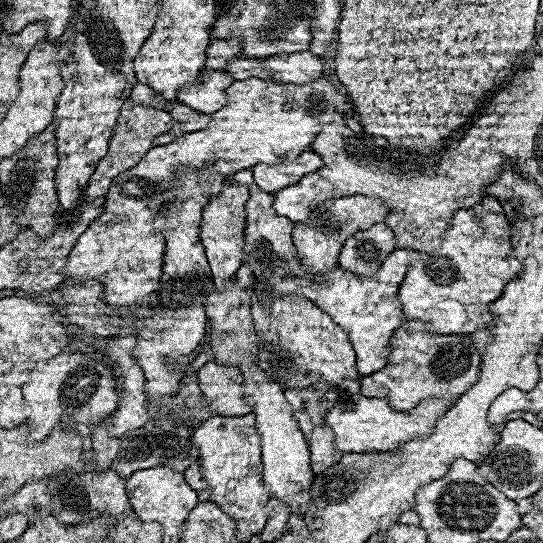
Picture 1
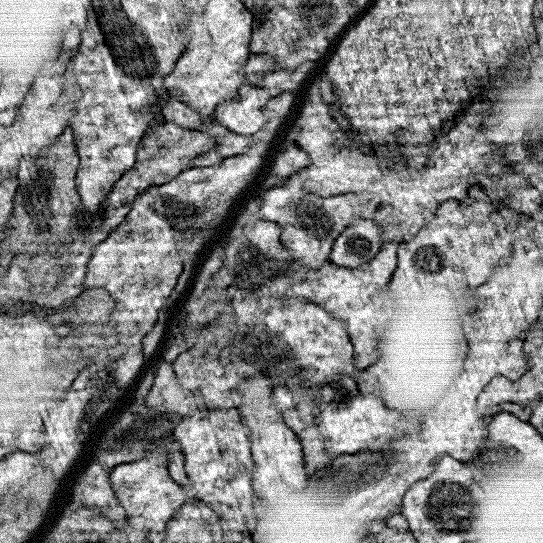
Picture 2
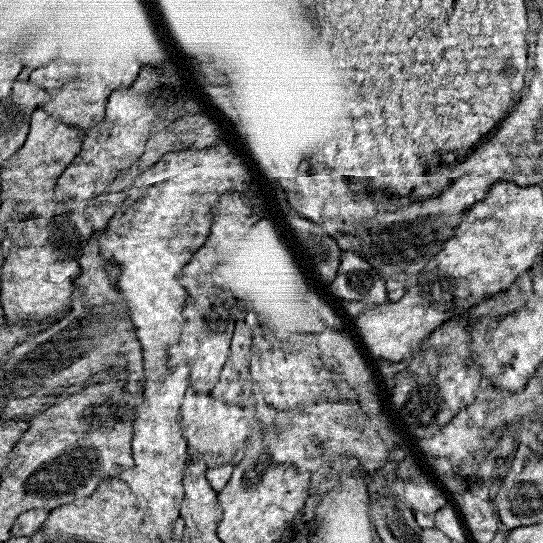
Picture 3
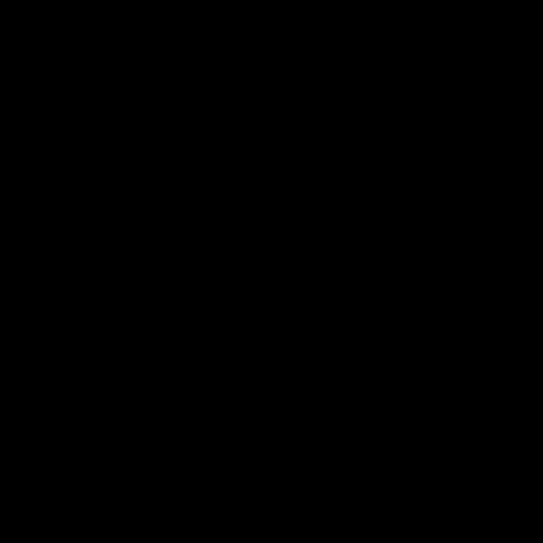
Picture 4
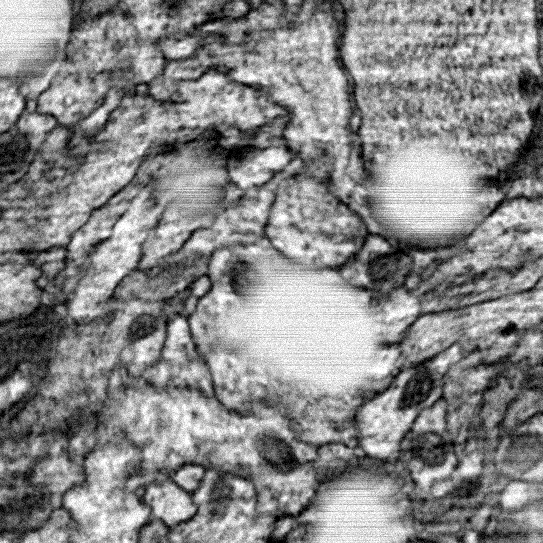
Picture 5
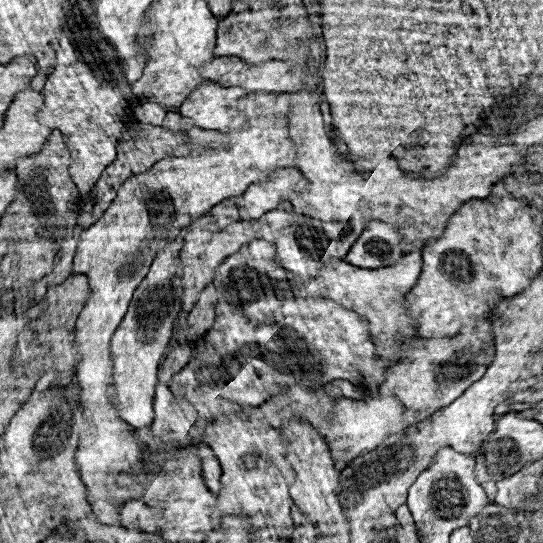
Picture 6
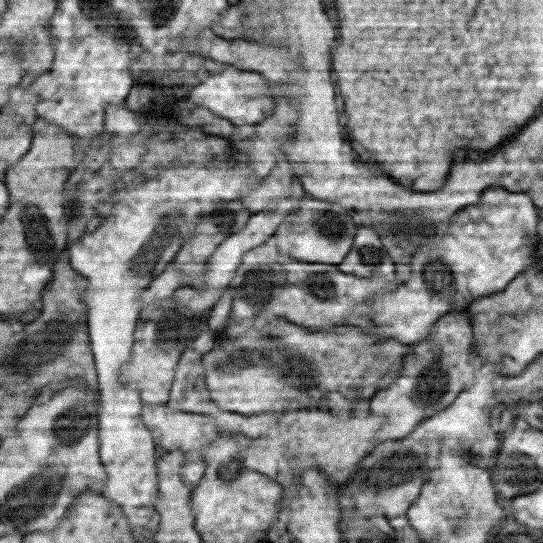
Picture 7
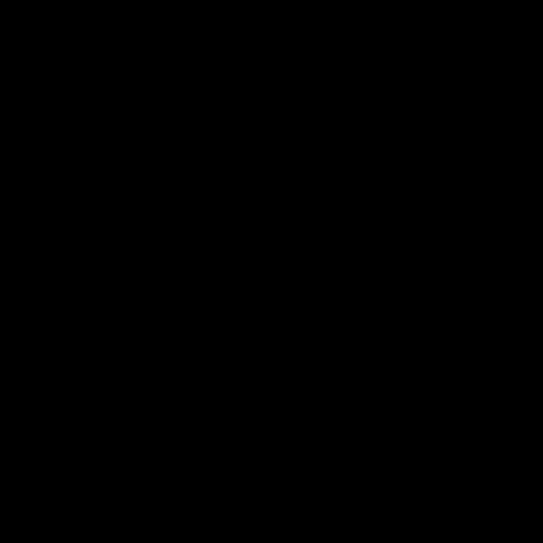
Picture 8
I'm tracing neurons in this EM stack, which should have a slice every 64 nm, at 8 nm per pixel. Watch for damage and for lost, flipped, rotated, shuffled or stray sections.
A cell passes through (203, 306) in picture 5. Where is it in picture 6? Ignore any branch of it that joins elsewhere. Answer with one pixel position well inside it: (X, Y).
(246, 282)

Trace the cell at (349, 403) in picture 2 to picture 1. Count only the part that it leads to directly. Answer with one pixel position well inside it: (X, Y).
(367, 425)

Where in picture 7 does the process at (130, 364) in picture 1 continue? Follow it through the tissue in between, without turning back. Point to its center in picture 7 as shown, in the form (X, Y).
(146, 230)

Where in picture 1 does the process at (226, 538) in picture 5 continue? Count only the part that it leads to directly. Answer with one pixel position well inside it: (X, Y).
(231, 450)

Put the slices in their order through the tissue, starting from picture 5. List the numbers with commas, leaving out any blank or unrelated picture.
5, 3, 7, 6, 2, 1

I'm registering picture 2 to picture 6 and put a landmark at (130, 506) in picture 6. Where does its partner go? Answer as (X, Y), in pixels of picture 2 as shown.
(119, 470)

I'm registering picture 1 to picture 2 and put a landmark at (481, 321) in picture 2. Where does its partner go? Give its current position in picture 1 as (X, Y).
(493, 337)

